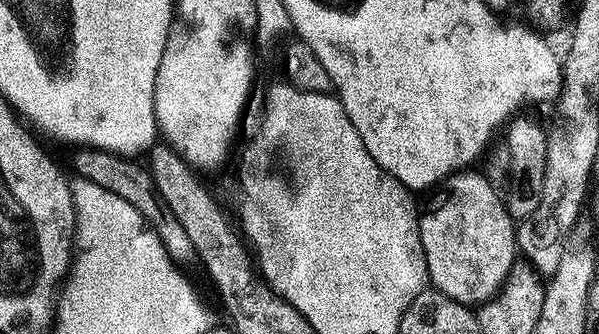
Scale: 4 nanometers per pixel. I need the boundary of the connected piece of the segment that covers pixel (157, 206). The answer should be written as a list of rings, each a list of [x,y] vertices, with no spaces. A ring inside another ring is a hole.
[[[82,147],[78,152],[81,153],[73,160],[74,166],[77,167],[78,177],[91,181],[95,186],[103,186],[103,190],[111,194],[119,194],[123,202],[131,202],[131,206],[139,210],[146,224],[153,229],[159,242],[163,242],[174,264],[186,266],[185,264],[194,263],[197,250],[191,244],[191,237],[179,222],[179,218],[175,218],[171,206],[167,204],[167,198],[163,198],[163,194],[159,192],[159,186],[155,182],[153,173],[144,163],[127,156],[118,156],[115,152],[104,152],[101,148]]]

